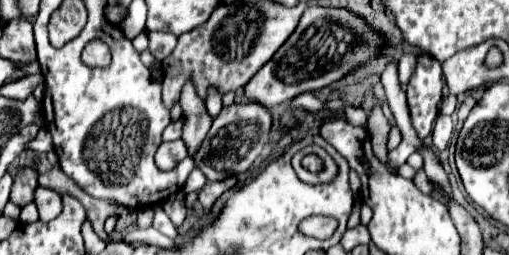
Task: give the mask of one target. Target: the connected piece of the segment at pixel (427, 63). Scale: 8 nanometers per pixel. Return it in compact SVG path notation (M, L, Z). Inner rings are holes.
M421 54L415 74L407 84L407 102L411 108L411 120L419 138L427 138L437 118L437 102L441 100L443 74L441 62Z

